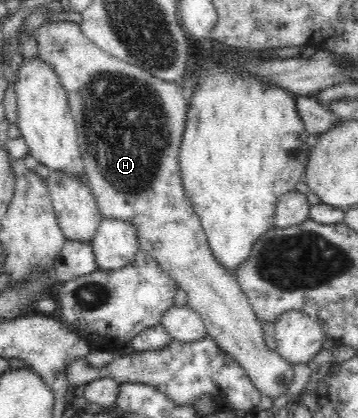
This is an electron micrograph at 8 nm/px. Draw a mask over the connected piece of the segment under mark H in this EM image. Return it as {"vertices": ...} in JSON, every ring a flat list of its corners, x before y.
{"vertices":[[61,17,54,19,53,21,47,20,45,24,33,31,32,38,36,39,38,43,39,50,37,56,42,59,42,61,45,61,48,65,52,66,52,69,60,78,60,81,68,94,71,113,75,120,75,127,78,133,77,143,79,144,80,158,82,158,85,168,85,178,91,187,91,192,94,194,102,217,108,219,123,219,135,227,135,230,138,233,138,246,140,246,140,250,149,253,154,257,160,264,160,267,176,282,177,287,186,292,187,305,200,315,202,321,205,323,207,333,214,338,214,341,222,351,226,352,230,357,233,357,234,360,242,366,245,375,250,379,250,382,256,386,256,390,260,392,261,396,266,395,268,398,272,398,273,401,278,397,286,395,288,387,292,385,292,381,295,377,292,364,286,361,276,350,270,349,266,345,262,324,260,323,258,316,254,313,253,307,250,305,246,294,240,289,237,277,232,274,232,272,226,270,222,264,216,262,216,258,212,256,198,215,194,214,194,208,192,208,192,204,190,204,190,200,184,191,179,167,179,153,184,131,186,129,186,119,188,117,190,103,186,100,186,97,184,97,182,86,180,86,179,82,167,82,163,79,154,77,154,75,150,75,146,70,126,63,125,61,102,51,102,49,94,45,90,39,82,33,81,25,72,21,66,21]]}

